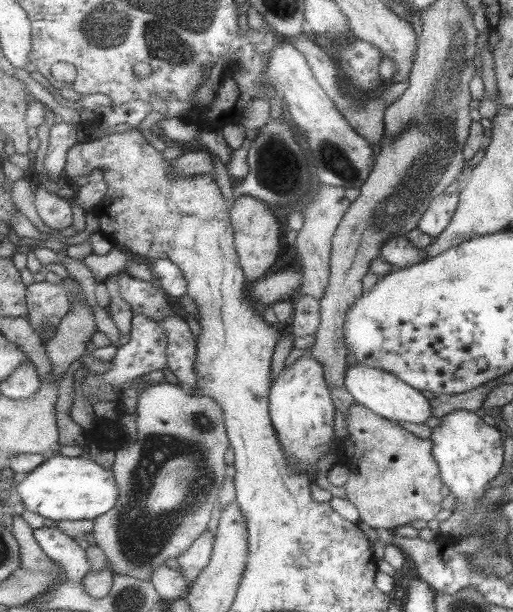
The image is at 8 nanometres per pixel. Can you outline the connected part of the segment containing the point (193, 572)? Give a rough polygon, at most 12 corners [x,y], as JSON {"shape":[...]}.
{"shape":[[207,530],[182,558],[190,586],[211,565],[217,537]]}

